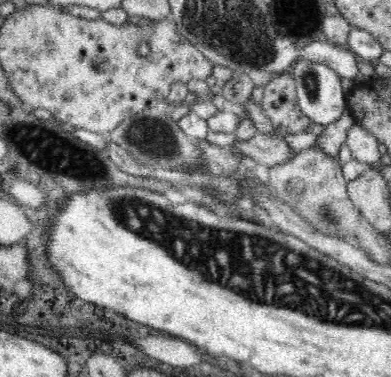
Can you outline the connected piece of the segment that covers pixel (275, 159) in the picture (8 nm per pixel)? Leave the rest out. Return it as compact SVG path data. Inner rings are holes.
M257 132L246 142L240 142L237 138L231 147L231 151L236 149L244 157L248 157L257 164L263 164L269 168L283 165L295 157L288 143L282 136L261 134Z

